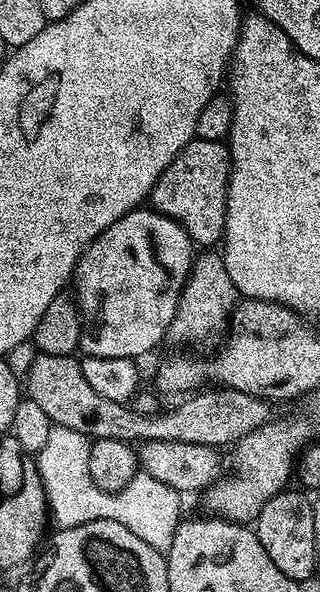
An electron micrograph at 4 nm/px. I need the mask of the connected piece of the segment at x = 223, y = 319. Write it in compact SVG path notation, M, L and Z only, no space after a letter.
M216 253L195 256L192 273L184 282L184 290L180 292L176 316L168 326L166 339L169 344L208 343L211 339L219 340L225 334L229 317L238 306L238 292L234 281L230 281L230 273L226 273L223 258L219 254L212 254Z

